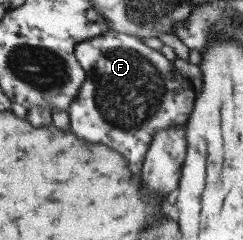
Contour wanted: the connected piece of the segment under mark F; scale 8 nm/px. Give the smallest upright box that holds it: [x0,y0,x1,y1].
[68,31,196,173]

